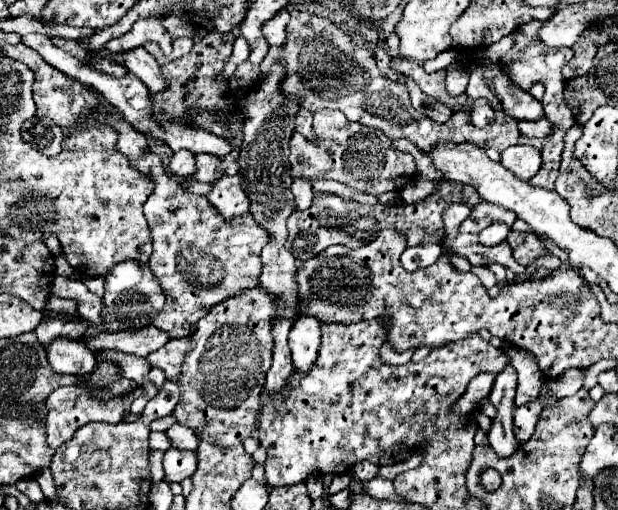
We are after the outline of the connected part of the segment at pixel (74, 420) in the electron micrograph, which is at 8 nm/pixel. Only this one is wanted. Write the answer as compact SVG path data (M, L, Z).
M100 360L96 364L96 370L82 382L74 384L74 386L60 386L56 388L48 398L46 398L46 432L48 432L48 444L50 448L58 448L60 444L64 444L66 440L72 438L72 434L88 424L88 422L110 422L116 424L122 420L124 416L124 394L120 394L118 398L110 398L106 402L102 402L102 398L94 398L94 390L102 390L102 386L110 386L110 382L116 382L122 376L122 370L110 362L110 360Z

